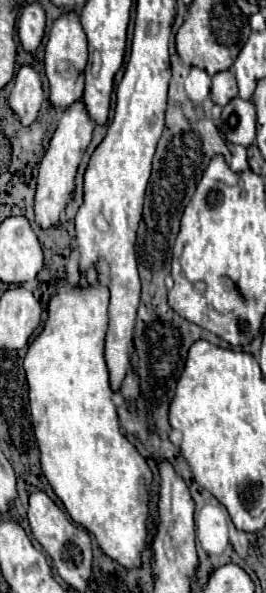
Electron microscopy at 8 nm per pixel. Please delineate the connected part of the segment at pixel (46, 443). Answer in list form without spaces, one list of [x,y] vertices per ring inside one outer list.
[[[89,271],[87,279],[91,285],[85,289],[77,285],[69,289],[67,281],[59,283],[57,295],[53,295],[49,301],[49,319],[43,327],[43,333],[29,345],[25,355],[31,421],[41,453],[41,471],[53,487],[53,493],[59,497],[71,519],[95,535],[105,555],[109,555],[121,567],[131,569],[141,567],[141,555],[147,541],[153,473],[147,461],[119,429],[117,411],[111,399],[113,391],[109,387],[109,373],[103,357],[109,291],[97,283],[95,271]]]

